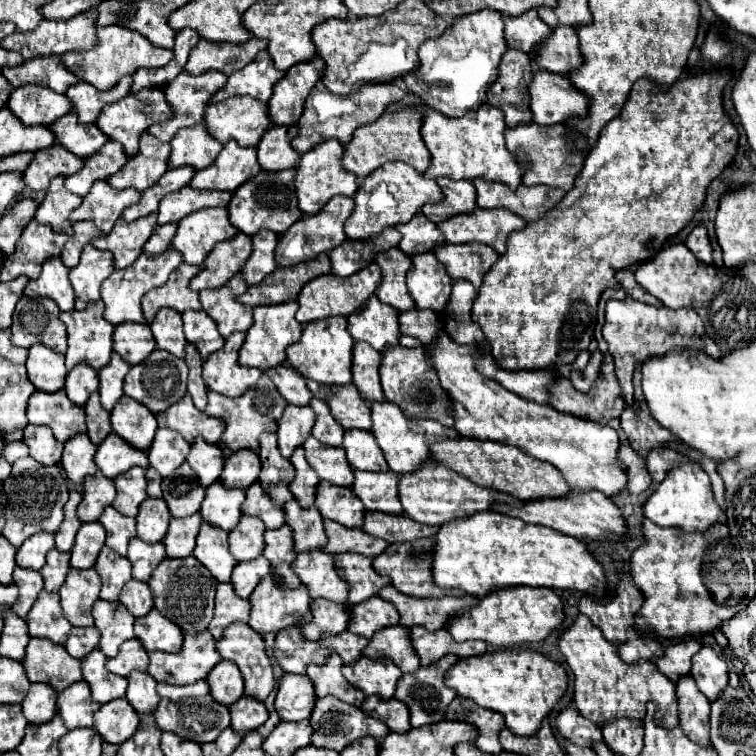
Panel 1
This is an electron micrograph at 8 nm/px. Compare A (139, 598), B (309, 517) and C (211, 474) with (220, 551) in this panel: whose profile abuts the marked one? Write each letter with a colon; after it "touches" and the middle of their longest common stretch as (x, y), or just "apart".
A: apart
B: apart
C: apart

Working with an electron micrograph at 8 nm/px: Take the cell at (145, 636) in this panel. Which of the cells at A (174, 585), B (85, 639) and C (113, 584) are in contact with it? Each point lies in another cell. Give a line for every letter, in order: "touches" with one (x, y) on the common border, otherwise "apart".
A: touches (169, 619)
B: apart
C: apart

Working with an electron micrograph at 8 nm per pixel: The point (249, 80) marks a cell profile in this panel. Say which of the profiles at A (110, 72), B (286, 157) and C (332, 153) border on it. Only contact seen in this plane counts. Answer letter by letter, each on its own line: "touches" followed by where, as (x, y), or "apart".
A: apart
B: apart
C: apart

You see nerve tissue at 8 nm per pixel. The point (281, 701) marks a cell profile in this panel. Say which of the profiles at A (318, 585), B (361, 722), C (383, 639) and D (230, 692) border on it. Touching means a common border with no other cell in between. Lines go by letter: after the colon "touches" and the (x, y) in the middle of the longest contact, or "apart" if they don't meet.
A: apart
B: touches (313, 708)
C: apart
D: apart

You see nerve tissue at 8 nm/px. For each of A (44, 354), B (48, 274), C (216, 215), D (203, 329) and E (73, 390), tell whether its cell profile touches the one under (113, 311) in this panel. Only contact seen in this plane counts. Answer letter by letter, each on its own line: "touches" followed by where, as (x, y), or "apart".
A: apart
B: apart
C: touches (178, 251)
D: apart
E: apart

